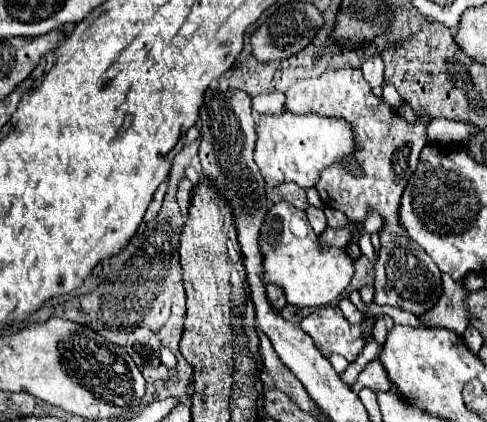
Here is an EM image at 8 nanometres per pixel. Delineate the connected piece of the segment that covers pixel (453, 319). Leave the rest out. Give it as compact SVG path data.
M443 276L443 294L437 300L437 304L421 316L421 320L427 326L465 332L465 328L469 326L469 314L463 308L465 292L467 290L461 286L461 282L451 280L451 276Z

